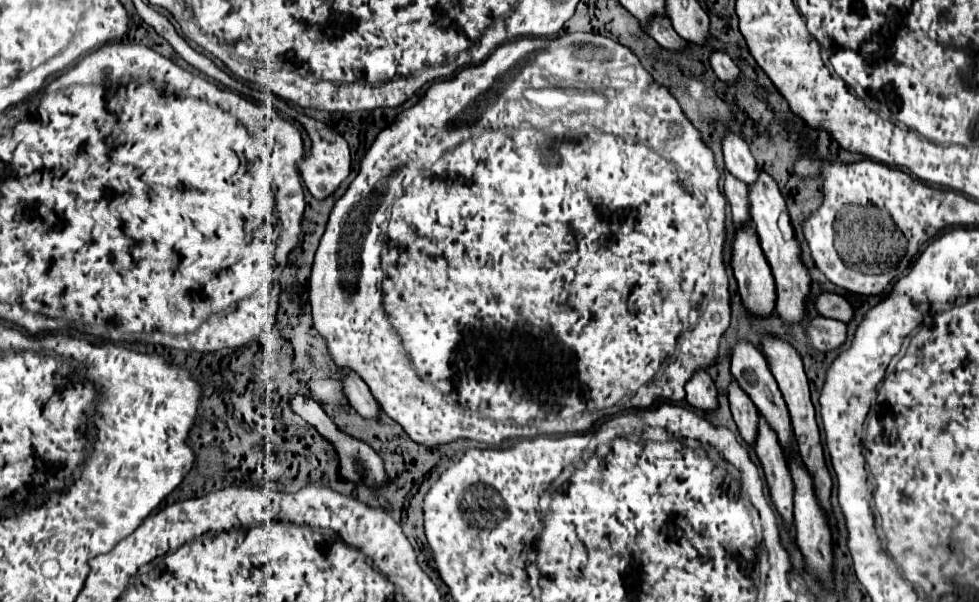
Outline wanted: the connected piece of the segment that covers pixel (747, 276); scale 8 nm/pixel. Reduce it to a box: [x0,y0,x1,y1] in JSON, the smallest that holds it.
[732,225,776,317]

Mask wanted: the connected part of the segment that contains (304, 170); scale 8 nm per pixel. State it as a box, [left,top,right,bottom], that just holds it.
[290,111,350,199]

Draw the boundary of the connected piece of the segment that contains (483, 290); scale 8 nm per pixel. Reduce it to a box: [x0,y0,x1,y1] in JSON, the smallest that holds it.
[310,33,732,447]

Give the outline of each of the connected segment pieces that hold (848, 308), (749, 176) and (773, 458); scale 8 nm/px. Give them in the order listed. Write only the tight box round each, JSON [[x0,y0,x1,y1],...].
[[816,293,854,321],[722,135,758,187],[756,417,794,535]]

